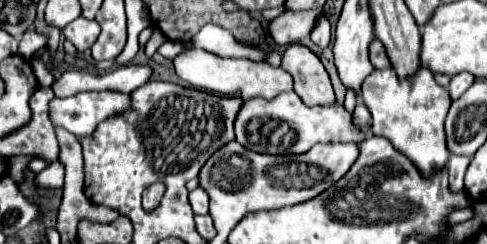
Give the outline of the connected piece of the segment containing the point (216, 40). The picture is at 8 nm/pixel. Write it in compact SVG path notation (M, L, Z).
M207 24L199 30L199 34L185 44L187 50L191 48L201 48L201 50L209 50L217 56L237 56L237 58L249 58L249 60L259 60L265 62L267 60L267 52L249 44L241 44L233 38L231 32L227 32L225 28L217 26L217 24Z

